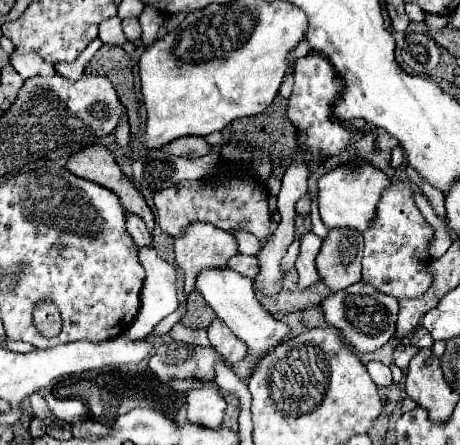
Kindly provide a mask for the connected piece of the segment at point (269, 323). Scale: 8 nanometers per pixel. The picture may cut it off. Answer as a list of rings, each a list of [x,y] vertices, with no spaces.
[[[205,268],[197,274],[195,278],[195,286],[197,286],[197,292],[203,294],[205,302],[215,310],[217,318],[223,320],[231,332],[241,338],[247,348],[249,348],[249,354],[255,356],[257,360],[261,360],[269,348],[273,348],[277,342],[281,342],[281,338],[289,332],[287,324],[281,322],[281,320],[275,320],[257,300],[255,300],[255,290],[253,290],[253,280],[225,268]]]

